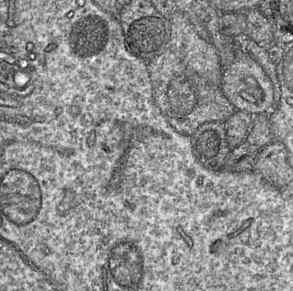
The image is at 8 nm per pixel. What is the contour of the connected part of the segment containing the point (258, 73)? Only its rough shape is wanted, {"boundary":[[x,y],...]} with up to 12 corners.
{"boundary":[[238,49],[220,88],[238,111],[269,114],[270,78]]}

